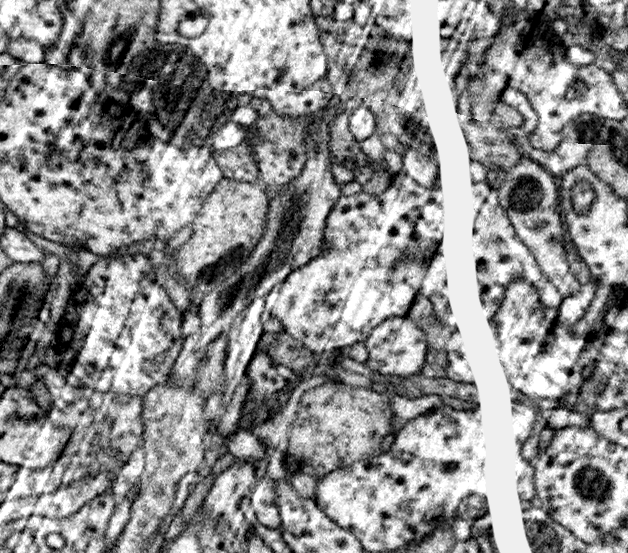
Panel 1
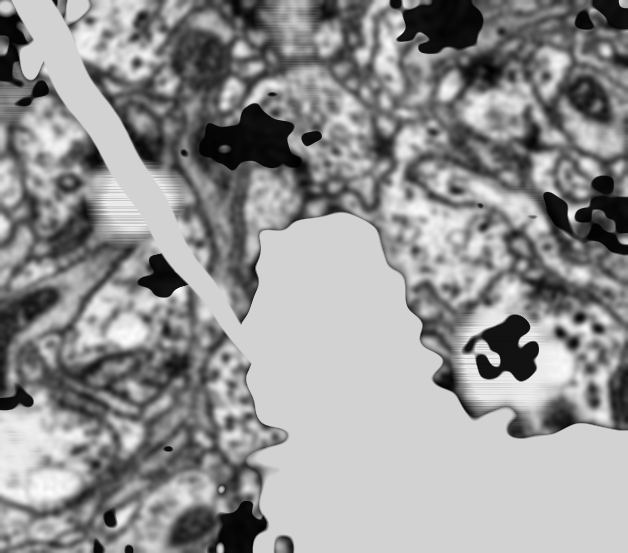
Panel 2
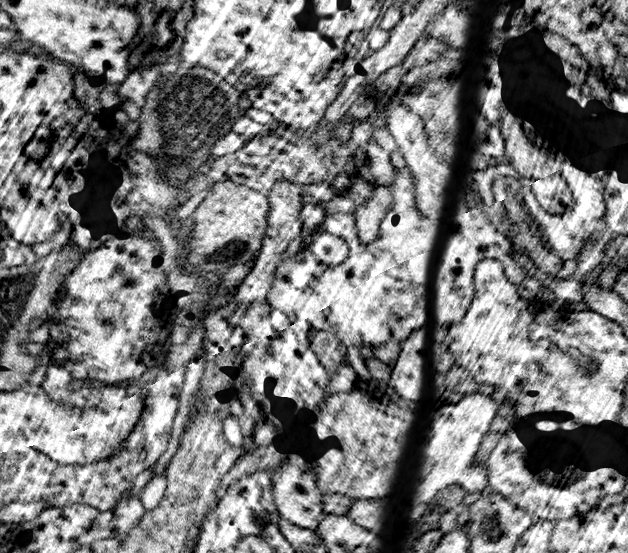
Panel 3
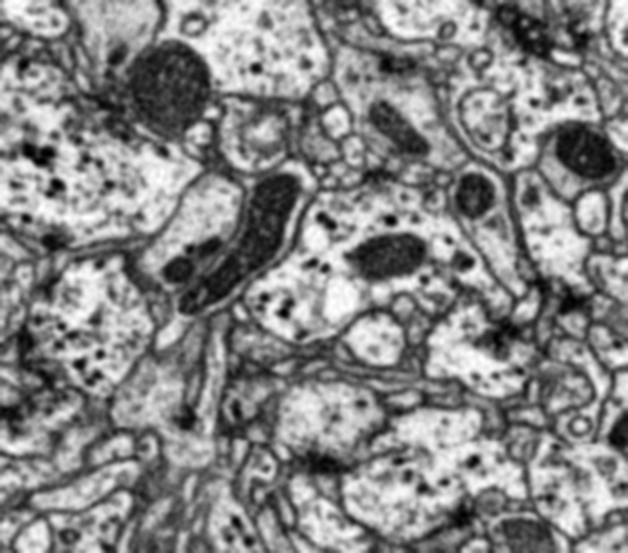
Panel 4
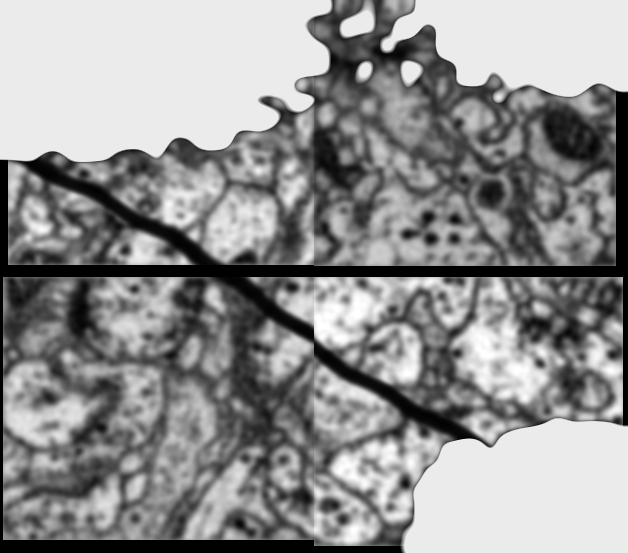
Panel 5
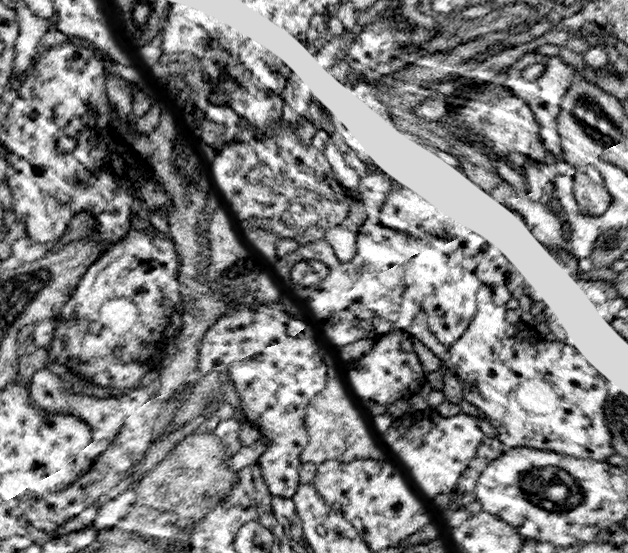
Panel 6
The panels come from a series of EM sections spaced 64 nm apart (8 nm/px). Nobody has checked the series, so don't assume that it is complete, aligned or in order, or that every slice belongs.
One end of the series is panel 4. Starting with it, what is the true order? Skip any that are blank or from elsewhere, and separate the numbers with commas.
4, 1, 5, 3, 6, 2

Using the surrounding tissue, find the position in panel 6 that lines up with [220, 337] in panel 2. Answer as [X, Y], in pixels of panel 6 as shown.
[212, 314]

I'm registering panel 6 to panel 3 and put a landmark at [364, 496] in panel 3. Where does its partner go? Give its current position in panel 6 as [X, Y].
[329, 460]

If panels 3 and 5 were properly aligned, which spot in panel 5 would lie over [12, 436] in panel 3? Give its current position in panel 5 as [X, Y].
[26, 406]

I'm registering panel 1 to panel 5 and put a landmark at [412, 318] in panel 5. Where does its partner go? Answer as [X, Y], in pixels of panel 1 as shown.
[414, 317]

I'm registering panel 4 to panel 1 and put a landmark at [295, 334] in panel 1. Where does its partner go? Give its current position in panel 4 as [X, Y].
[272, 330]

